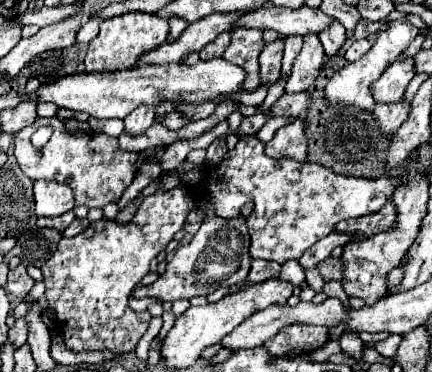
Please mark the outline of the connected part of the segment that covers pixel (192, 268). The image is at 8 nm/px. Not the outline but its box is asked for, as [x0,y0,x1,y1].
[134,202,252,302]

